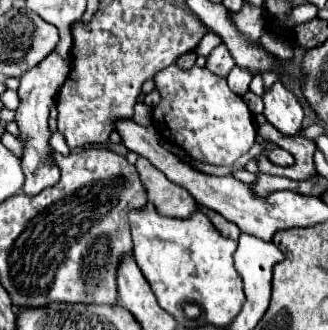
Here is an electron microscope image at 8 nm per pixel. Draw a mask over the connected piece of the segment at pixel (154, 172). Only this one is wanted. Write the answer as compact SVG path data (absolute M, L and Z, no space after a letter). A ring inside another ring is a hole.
M140 157L136 161L136 169L138 169L140 181L148 193L148 203L152 203L160 215L186 219L198 211L194 197L184 187L172 183L148 159Z

